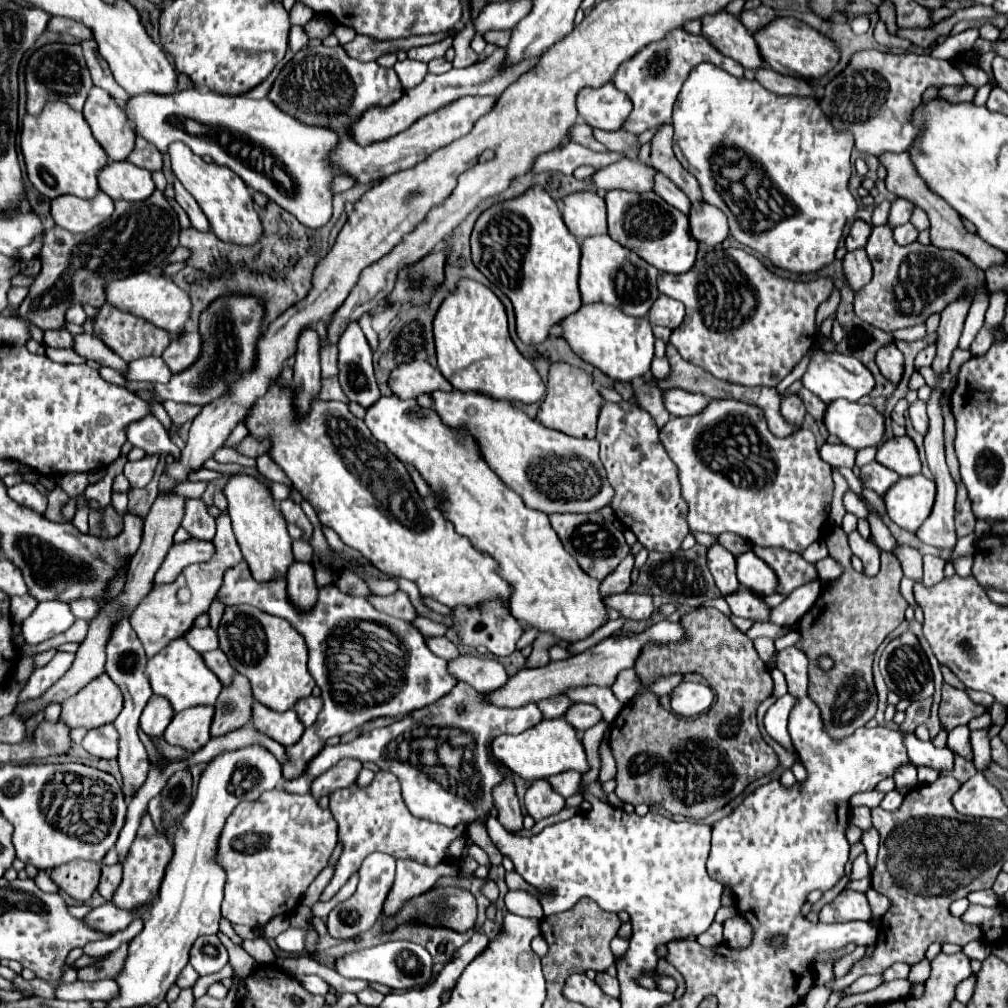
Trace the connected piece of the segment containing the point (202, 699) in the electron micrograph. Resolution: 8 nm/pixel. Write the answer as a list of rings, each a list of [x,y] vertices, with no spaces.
[[[183,636],[175,638],[173,642],[169,642],[165,646],[165,650],[157,652],[149,660],[149,664],[147,664],[147,676],[149,676],[153,692],[157,696],[169,698],[171,706],[175,708],[175,712],[181,712],[185,708],[193,708],[193,706],[199,706],[199,704],[211,706],[211,704],[215,704],[219,692],[223,690],[223,684],[219,682],[219,678],[205,666],[203,656],[199,652],[195,652],[187,644],[187,640]]]

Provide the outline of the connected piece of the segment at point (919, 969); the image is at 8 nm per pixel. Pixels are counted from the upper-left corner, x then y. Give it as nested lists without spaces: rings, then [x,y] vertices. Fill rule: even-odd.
[[[921,960],[919,964],[911,966],[911,972],[909,972],[909,982],[911,984],[919,984],[919,982],[925,982],[929,978],[929,972],[931,972],[931,964],[929,960]]]

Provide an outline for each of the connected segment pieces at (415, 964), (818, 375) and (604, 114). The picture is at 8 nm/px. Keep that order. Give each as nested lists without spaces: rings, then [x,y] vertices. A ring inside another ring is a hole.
[[[385,942],[369,950],[361,950],[355,954],[349,954],[347,958],[337,960],[337,972],[345,978],[361,978],[367,982],[377,982],[383,986],[389,986],[393,990],[411,990],[411,988],[421,988],[433,982],[433,960],[431,954],[413,942]]]
[[[815,350],[805,374],[801,376],[801,382],[807,390],[811,390],[815,396],[819,396],[823,402],[833,402],[837,398],[845,398],[851,402],[857,402],[861,396],[867,396],[873,386],[875,386],[875,378],[873,374],[853,356],[845,356],[845,354],[837,354],[833,352],[825,352],[825,350]]]
[[[613,82],[597,90],[585,88],[577,96],[577,110],[581,118],[591,128],[601,128],[607,132],[621,130],[631,108],[633,106],[629,98],[623,92],[619,92]]]

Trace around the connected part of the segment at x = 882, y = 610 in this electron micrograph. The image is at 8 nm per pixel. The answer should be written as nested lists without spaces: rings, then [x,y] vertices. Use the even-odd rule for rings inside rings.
[[[833,526],[827,532],[825,544],[829,548],[829,556],[845,568],[845,574],[835,584],[823,588],[823,594],[801,618],[801,640],[797,642],[797,648],[801,648],[809,658],[809,696],[821,710],[825,732],[831,738],[841,740],[853,734],[859,726],[865,726],[875,716],[877,692],[871,674],[873,656],[885,636],[905,620],[905,610],[909,604],[899,592],[903,570],[893,554],[885,554],[881,550],[881,570],[877,576],[867,578],[851,568],[851,548],[845,532],[839,526]],[[821,654],[829,654],[835,660],[833,670],[823,672],[815,666]]]

